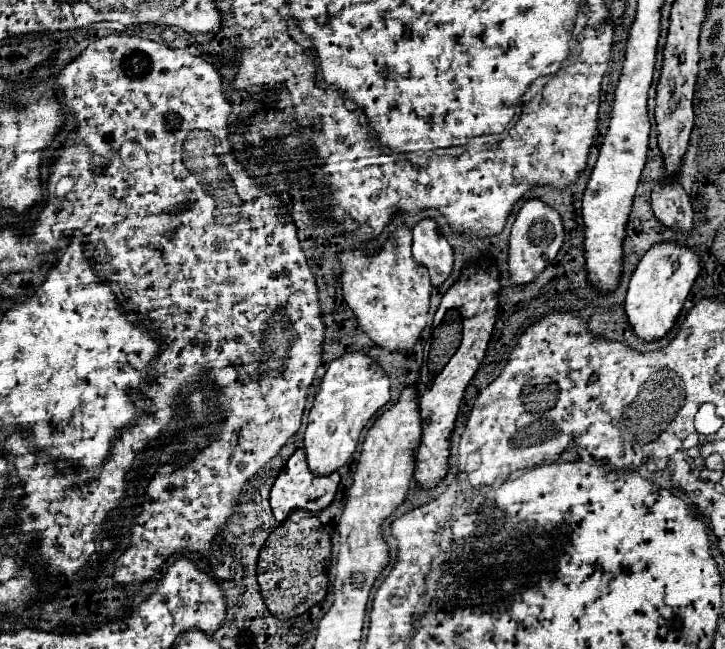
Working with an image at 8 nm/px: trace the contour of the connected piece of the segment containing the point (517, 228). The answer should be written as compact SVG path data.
M530 198L522 204L520 212L516 214L516 220L512 224L510 232L510 256L508 256L508 272L516 284L528 284L532 282L544 266L554 260L558 250L564 242L564 228L560 214L542 202L540 198Z

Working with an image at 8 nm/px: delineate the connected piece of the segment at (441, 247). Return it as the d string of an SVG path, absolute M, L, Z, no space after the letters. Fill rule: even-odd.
M424 218L414 226L412 258L428 268L434 286L440 286L452 272L452 246L448 244L446 236L440 234L436 220Z

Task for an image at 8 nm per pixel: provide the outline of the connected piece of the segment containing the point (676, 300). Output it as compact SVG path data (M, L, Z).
M660 242L654 244L638 262L628 294L626 294L626 316L634 328L634 332L642 340L656 340L662 338L676 322L676 316L680 314L684 300L700 272L700 254L694 246L678 244L678 242Z

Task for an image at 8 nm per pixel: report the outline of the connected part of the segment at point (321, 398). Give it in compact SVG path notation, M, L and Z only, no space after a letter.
M346 352L330 362L316 400L308 412L308 426L304 432L308 468L318 476L326 476L344 466L358 446L362 428L388 400L390 380L374 358L362 352Z

